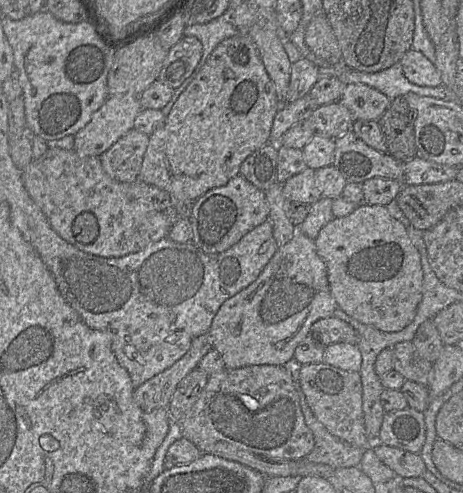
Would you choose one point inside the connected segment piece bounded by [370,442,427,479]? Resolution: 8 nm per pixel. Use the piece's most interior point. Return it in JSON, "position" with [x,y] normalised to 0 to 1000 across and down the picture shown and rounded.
{"position":[875,941]}

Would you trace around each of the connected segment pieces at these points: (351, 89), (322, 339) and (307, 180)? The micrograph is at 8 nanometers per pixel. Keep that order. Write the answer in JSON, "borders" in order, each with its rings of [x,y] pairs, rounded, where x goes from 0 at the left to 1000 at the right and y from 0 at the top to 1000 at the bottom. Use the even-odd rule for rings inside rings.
{"borders":[[[[749,170],[730,207],[752,219],[765,245],[816,245],[844,203],[825,187],[788,170]]],[[[719,641],[678,653],[670,667],[670,680],[702,704],[721,696],[767,700],[773,696],[769,671],[752,655]]],[[[661,339],[609,373],[611,394],[622,410],[674,416],[695,402],[680,367],[680,345]]]]}

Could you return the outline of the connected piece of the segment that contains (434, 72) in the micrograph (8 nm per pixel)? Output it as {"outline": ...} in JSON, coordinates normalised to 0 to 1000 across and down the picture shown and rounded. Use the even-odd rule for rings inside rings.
{"outline":[[[881,101],[864,124],[877,158],[905,174],[944,176],[955,172],[948,142],[911,105]]]}

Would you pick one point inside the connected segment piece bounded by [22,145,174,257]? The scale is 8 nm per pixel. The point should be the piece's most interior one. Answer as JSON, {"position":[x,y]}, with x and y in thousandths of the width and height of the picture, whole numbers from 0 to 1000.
{"position":[210,434]}

